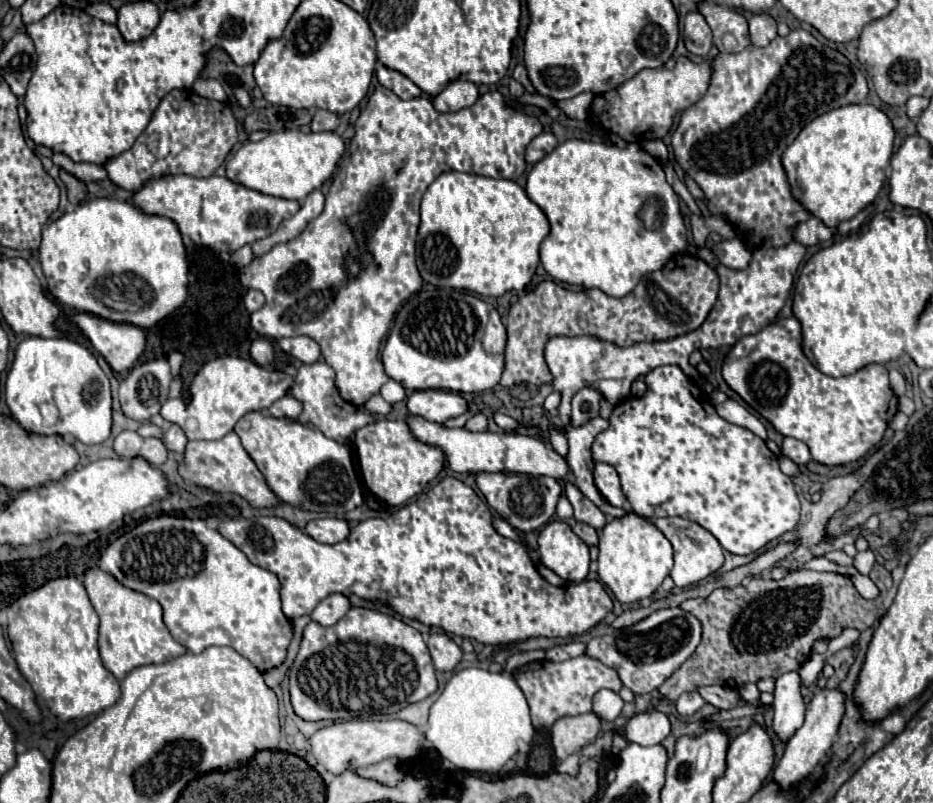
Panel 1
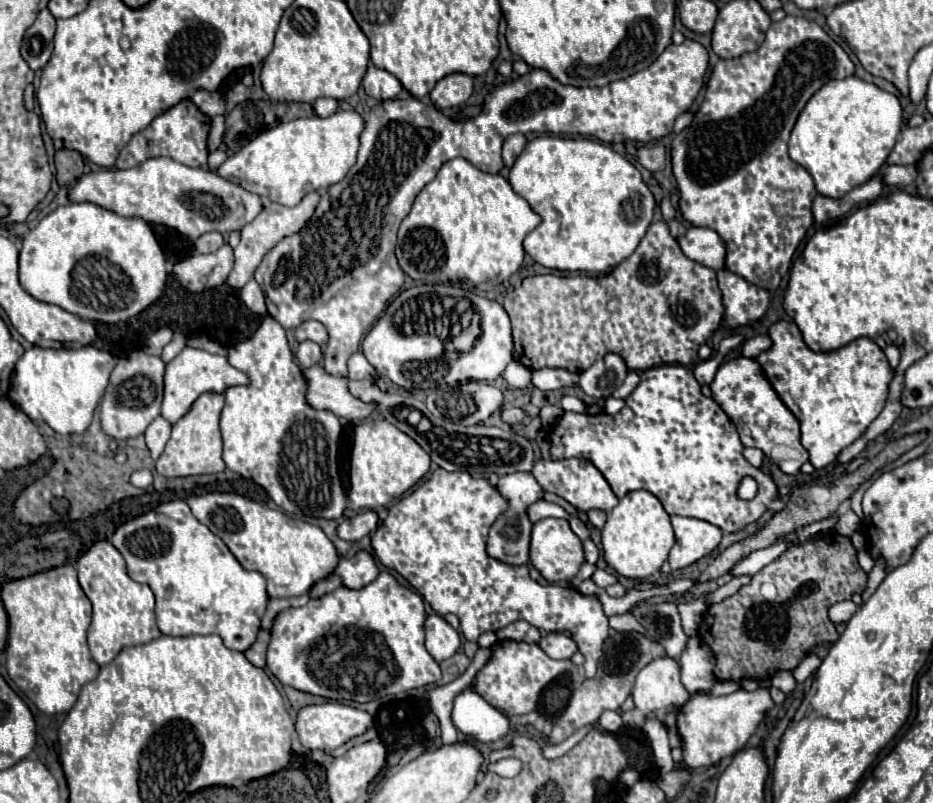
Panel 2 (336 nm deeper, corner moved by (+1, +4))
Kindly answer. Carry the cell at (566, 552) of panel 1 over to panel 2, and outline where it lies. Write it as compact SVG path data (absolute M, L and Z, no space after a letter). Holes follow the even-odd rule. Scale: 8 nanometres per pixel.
M542 519L532 525L532 541L530 541L530 561L538 569L538 573L550 581L572 581L584 563L584 551L582 541L574 535L570 529L570 523L566 519Z

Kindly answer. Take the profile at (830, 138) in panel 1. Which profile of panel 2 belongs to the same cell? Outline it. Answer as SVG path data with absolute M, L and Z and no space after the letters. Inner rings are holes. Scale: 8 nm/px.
M856 75L846 79L834 79L822 85L822 89L818 89L818 93L810 97L806 107L798 115L798 121L788 141L788 153L792 161L802 165L812 175L818 193L832 199L840 199L848 191L866 183L880 171L900 135L900 125L902 125L902 107L896 95L876 87L874 83L866 83Z

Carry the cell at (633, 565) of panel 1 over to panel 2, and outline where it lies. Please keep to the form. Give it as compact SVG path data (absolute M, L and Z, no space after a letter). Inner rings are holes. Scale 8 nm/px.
M644 489L626 493L610 511L608 521L602 529L602 547L608 565L630 579L646 579L652 573L660 571L674 541L676 539L670 525L670 515L664 511L658 497Z

